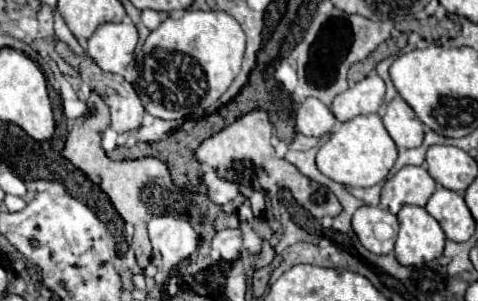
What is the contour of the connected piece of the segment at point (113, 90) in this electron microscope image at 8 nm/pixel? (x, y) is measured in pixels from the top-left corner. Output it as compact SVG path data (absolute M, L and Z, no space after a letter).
M60 41L60 49L64 49L64 53L68 53L72 61L76 61L76 65L80 65L80 75L84 83L88 83L88 87L94 93L98 93L104 99L104 103L110 107L110 127L116 133L138 129L144 117L144 107L140 105L134 87L120 75L104 73L90 57L74 55L62 41Z

